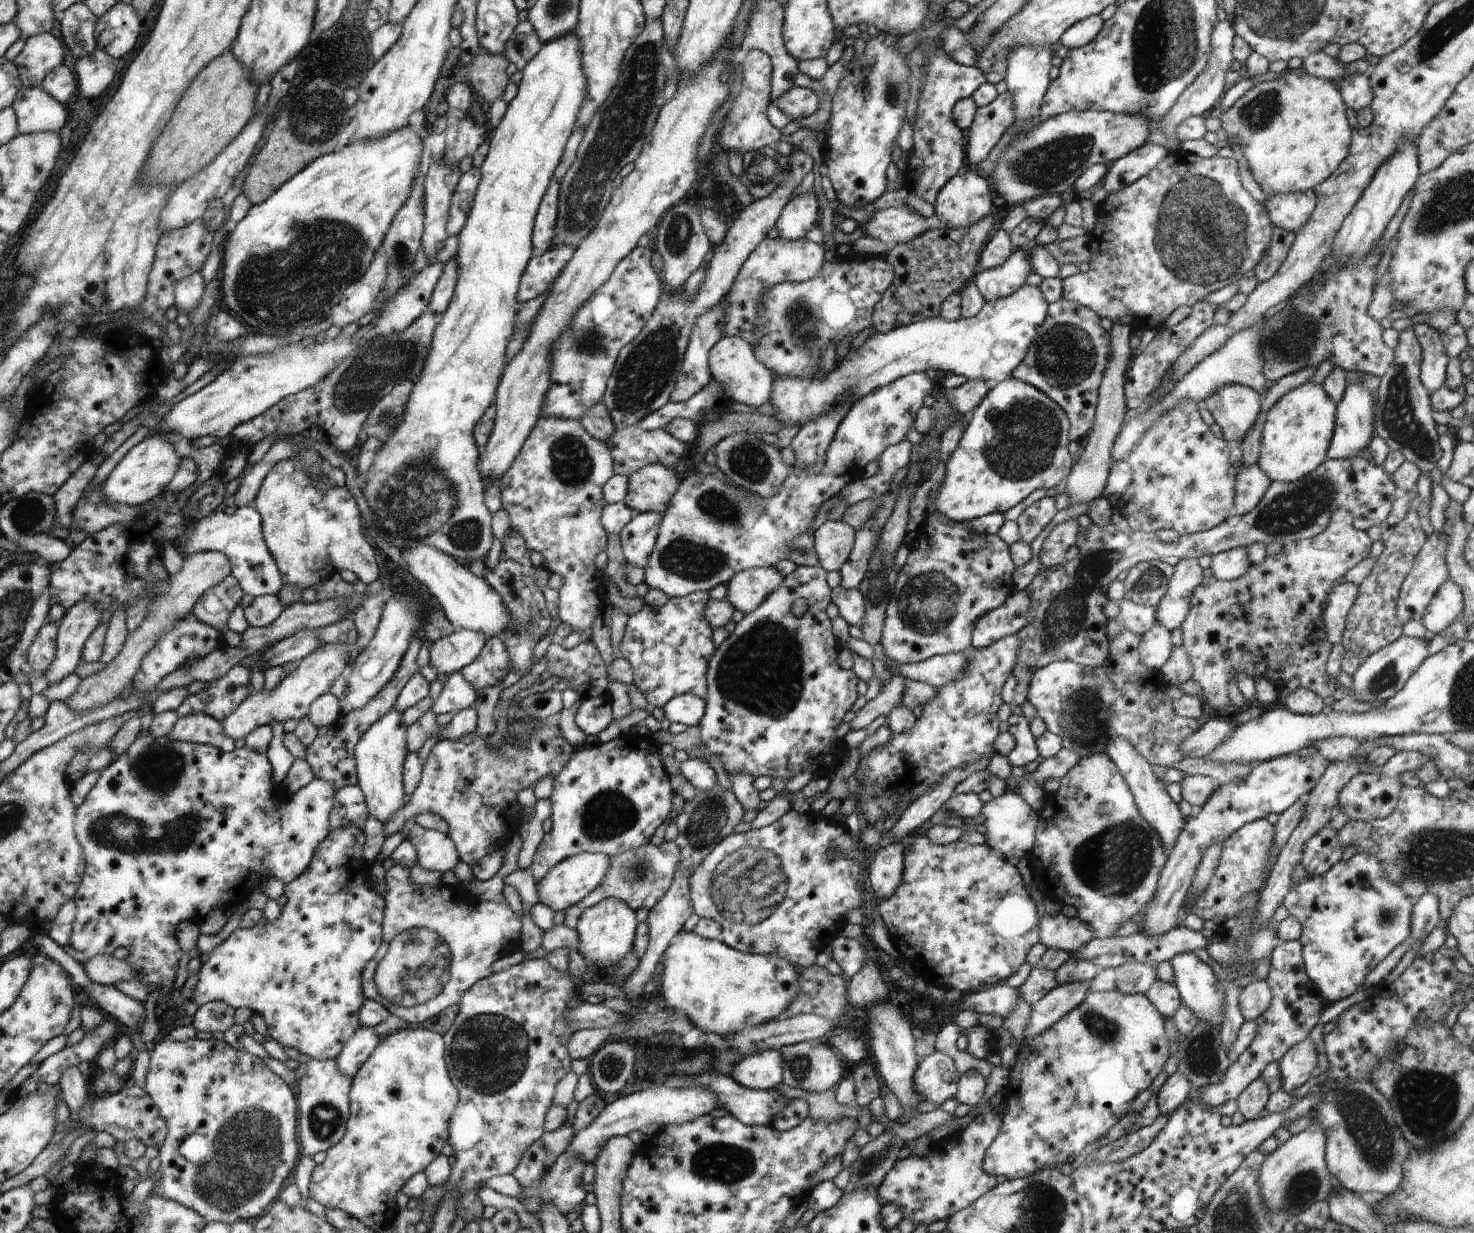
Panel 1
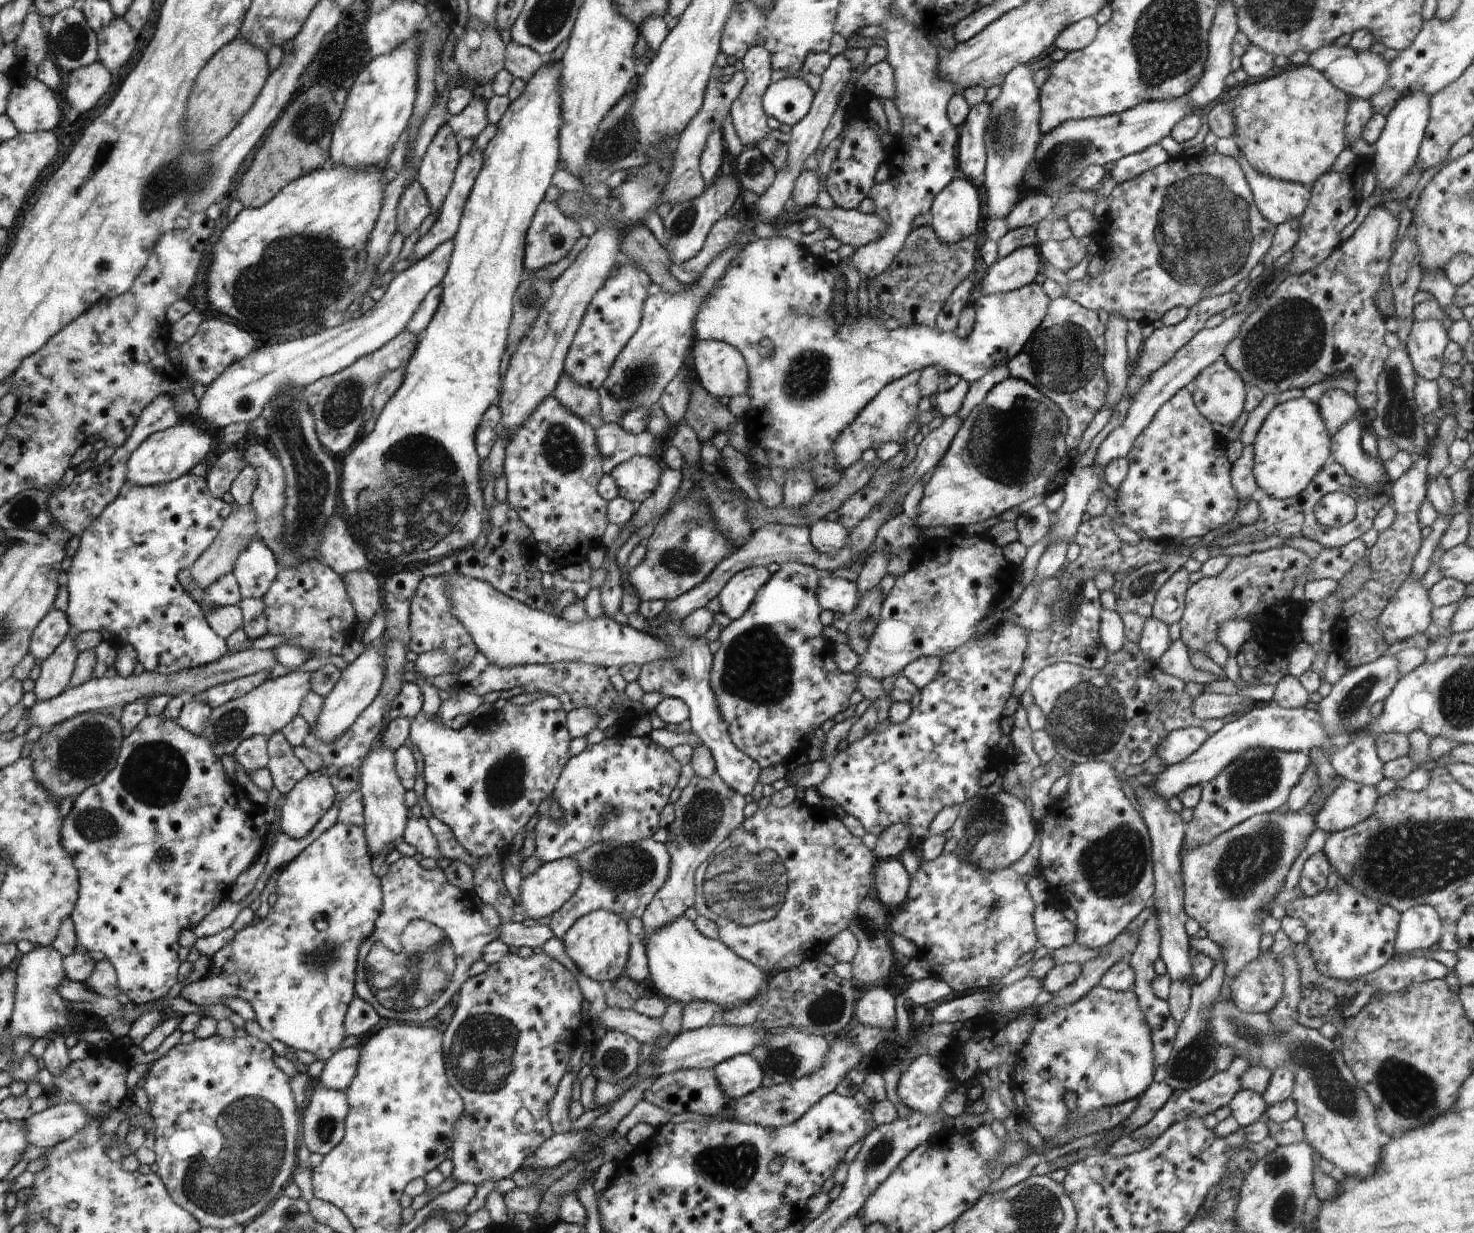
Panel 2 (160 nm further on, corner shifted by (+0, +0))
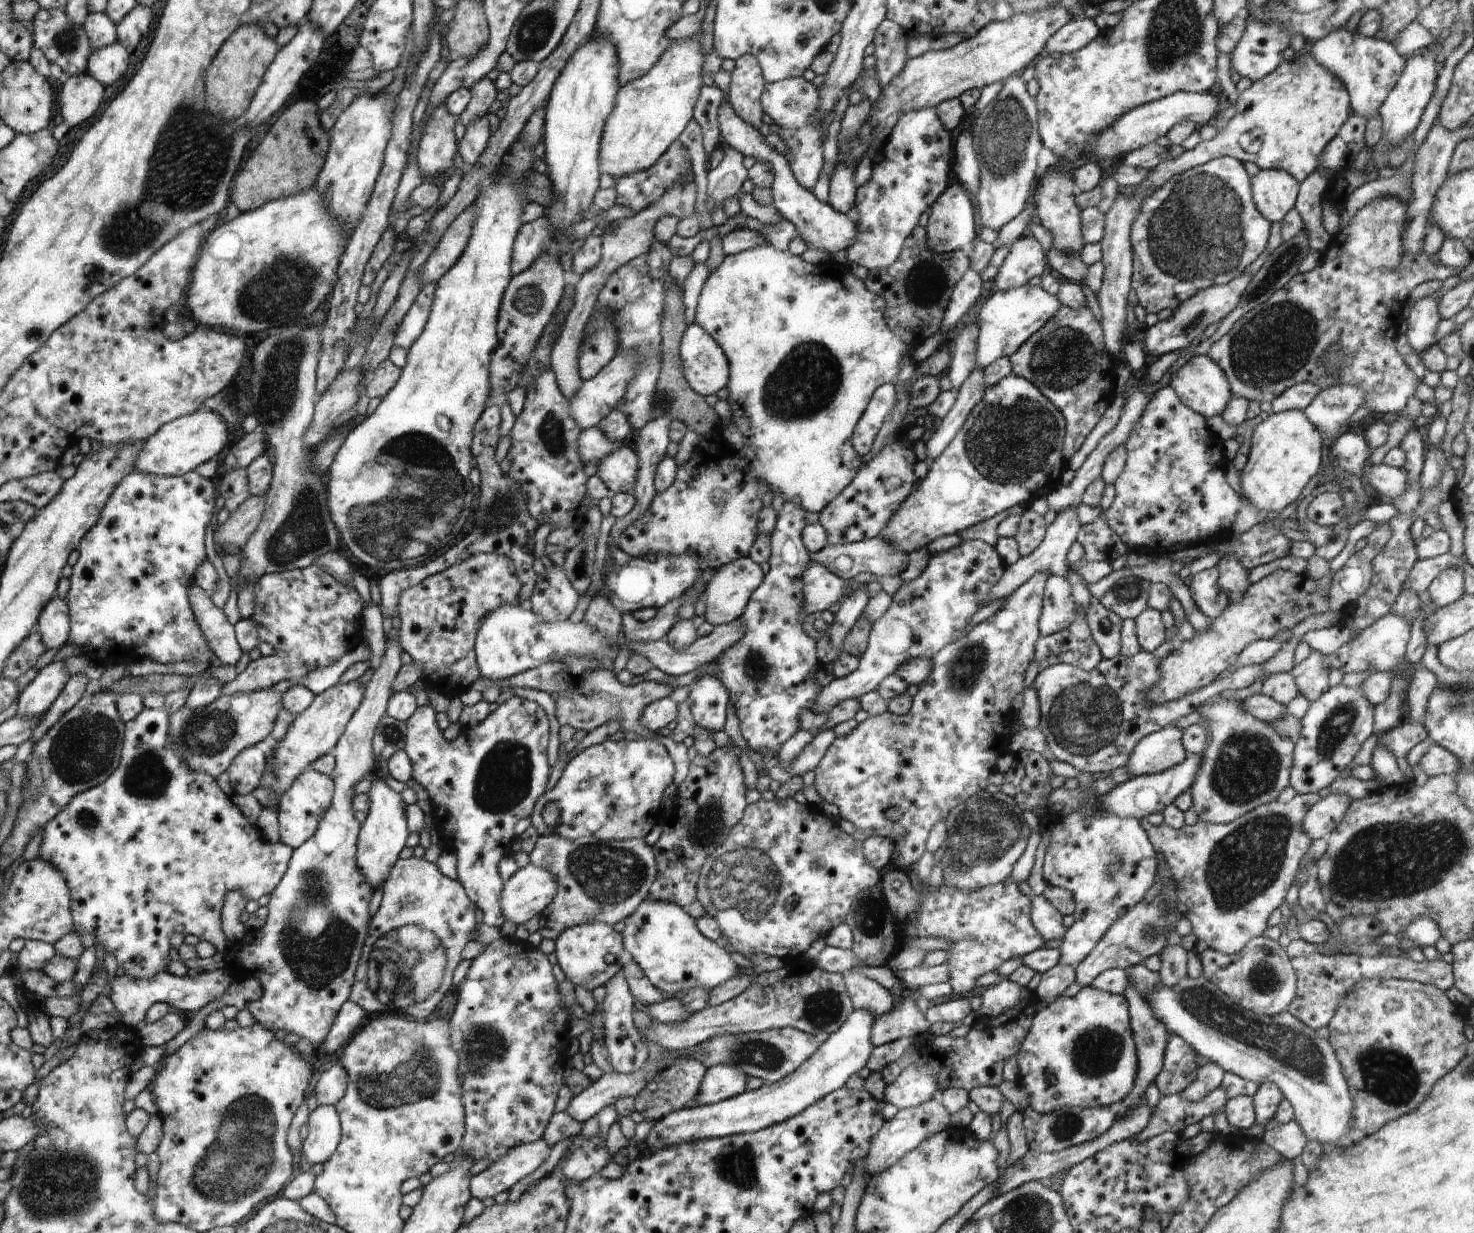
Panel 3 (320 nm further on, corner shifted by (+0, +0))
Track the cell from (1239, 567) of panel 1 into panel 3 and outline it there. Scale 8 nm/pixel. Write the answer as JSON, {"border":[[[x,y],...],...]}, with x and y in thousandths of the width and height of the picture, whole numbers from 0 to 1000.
{"border":[[[827,461],[815,462],[806,470],[809,487],[811,493],[820,502],[830,498],[830,484],[827,479]]]}

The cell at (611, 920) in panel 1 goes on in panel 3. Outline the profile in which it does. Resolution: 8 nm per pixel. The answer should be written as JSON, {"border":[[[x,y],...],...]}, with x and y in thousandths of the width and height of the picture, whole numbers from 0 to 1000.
{"border":[[[398,748],[388,751],[377,763],[377,777],[379,788],[389,799],[393,799],[400,804],[411,800],[412,795],[422,787],[419,775],[425,772],[422,769],[422,758],[419,758],[415,750],[410,748]]]}

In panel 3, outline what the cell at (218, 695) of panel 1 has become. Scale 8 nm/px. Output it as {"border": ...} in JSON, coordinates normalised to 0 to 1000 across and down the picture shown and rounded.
{"border":[[[212,457],[205,462],[179,466],[172,479],[174,479],[172,498],[170,503],[174,506],[176,518],[186,524],[187,528],[183,532],[176,532],[175,535],[171,535],[157,553],[151,555],[151,564],[184,559],[191,552],[205,553],[209,545],[225,540],[227,537],[230,537],[233,530],[237,530],[244,526],[244,524],[247,524],[247,521],[250,521],[250,517],[248,517],[247,503],[246,503],[246,486],[243,479],[223,466],[220,459]]]}

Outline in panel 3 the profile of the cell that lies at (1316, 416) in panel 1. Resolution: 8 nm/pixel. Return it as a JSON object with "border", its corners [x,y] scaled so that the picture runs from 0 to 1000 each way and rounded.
{"border":[[[885,333],[862,335],[847,353],[848,368],[843,380],[843,401],[853,414],[868,416],[881,405],[884,396],[897,378],[897,354],[887,341]]]}

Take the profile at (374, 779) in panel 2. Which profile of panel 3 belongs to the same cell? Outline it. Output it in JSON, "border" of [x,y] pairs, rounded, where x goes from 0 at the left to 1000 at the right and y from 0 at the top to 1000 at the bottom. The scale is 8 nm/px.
{"border":[[[251,630],[251,632],[252,639],[248,644],[251,647],[251,656],[247,665],[247,673],[243,681],[243,697],[247,712],[251,715],[252,720],[256,721],[263,712],[265,704],[270,697],[271,689],[276,686],[275,680],[277,680],[279,676],[278,672],[275,672],[275,660],[274,660],[274,650],[271,647],[271,642],[267,642],[266,639],[263,639],[260,631]]]}

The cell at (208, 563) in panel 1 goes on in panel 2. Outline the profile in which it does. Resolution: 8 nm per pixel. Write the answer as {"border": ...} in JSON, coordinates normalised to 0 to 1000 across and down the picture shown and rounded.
{"border":[[[164,412],[156,415],[146,441],[129,461],[132,474],[138,479],[152,466],[158,465],[160,453],[172,436],[174,436],[173,415]]]}

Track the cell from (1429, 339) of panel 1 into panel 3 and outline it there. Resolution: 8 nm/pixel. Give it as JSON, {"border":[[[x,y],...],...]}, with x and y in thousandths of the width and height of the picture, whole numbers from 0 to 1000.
{"border":[[[973,237],[970,240],[966,240],[965,243],[957,248],[957,257],[953,261],[954,266],[953,272],[958,285],[962,289],[972,279],[974,279],[973,276],[973,269],[976,266],[978,258],[976,253],[976,247],[977,238]]]}

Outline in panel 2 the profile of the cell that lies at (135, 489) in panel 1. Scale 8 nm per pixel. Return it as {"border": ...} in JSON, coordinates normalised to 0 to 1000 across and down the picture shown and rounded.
{"border":[[[128,338],[122,341],[113,349],[104,351],[88,368],[85,375],[85,391],[95,396],[114,393],[129,384],[129,381],[137,375],[145,363],[147,360],[144,354],[141,354],[141,350],[134,349],[134,345],[130,344]]]}

